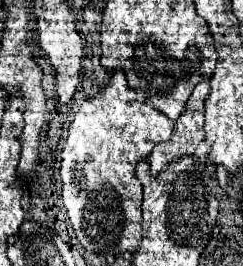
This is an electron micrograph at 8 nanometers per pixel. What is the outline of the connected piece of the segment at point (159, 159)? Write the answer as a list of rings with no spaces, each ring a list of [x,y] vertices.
[[[201,81],[191,93],[183,115],[175,121],[171,139],[159,143],[149,155],[153,175],[157,175],[173,159],[195,153],[197,143],[205,137],[203,135],[203,99],[207,97],[207,93],[209,93],[209,81]]]

